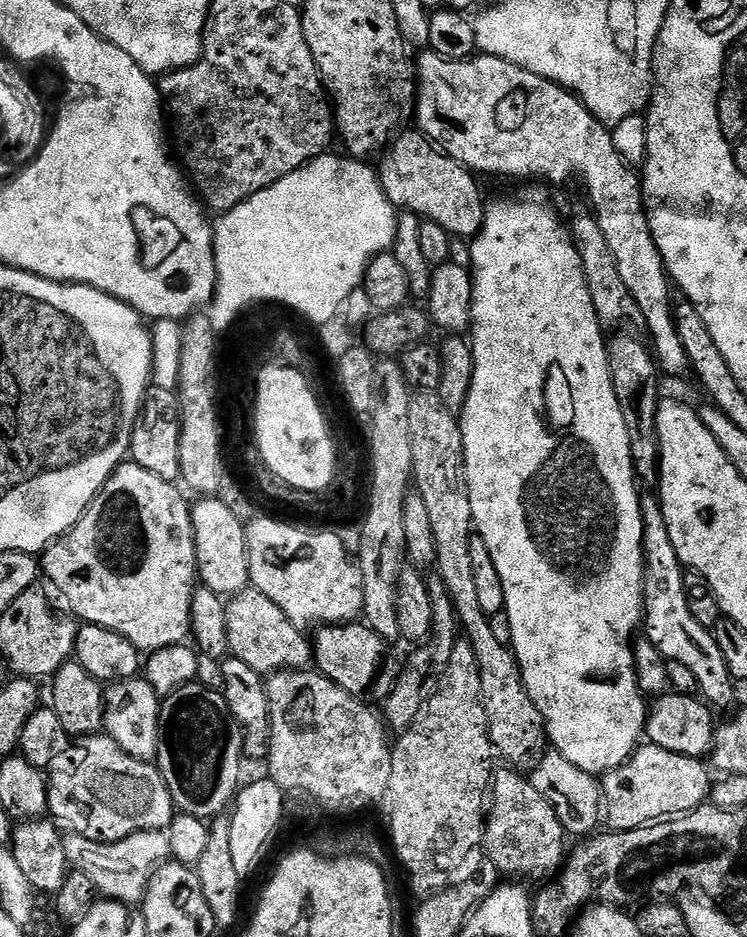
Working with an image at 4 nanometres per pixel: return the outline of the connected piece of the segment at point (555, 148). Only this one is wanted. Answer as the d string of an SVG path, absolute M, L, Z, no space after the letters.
M431 50L419 54L420 60L418 56L415 61L418 95L414 113L415 119L420 119L419 131L473 174L485 172L488 176L541 176L544 180L552 179L556 184L564 184L572 179L581 180L588 191L587 203L595 212L598 224L606 234L610 251L618 262L622 279L626 281L626 290L630 290L638 306L641 321L645 325L648 323L648 332L652 335L650 347L659 371L665 377L680 376L684 371L687 373L690 368L688 354L676 329L672 296L674 288L652 237L648 213L644 211L642 180L637 169L624 161L618 152L609 125L603 124L575 92L522 66L514 66L514 62L483 54L473 55L466 60L448 60Z

